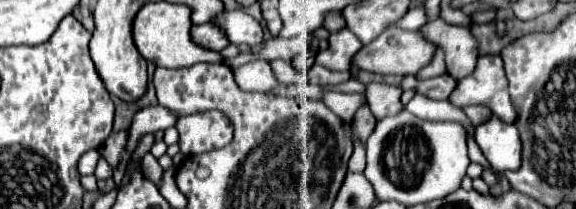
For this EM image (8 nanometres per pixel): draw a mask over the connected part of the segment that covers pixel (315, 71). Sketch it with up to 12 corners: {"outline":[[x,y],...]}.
{"outline":[[316,64],[306,82],[338,86],[352,78],[348,72],[332,72]]}

